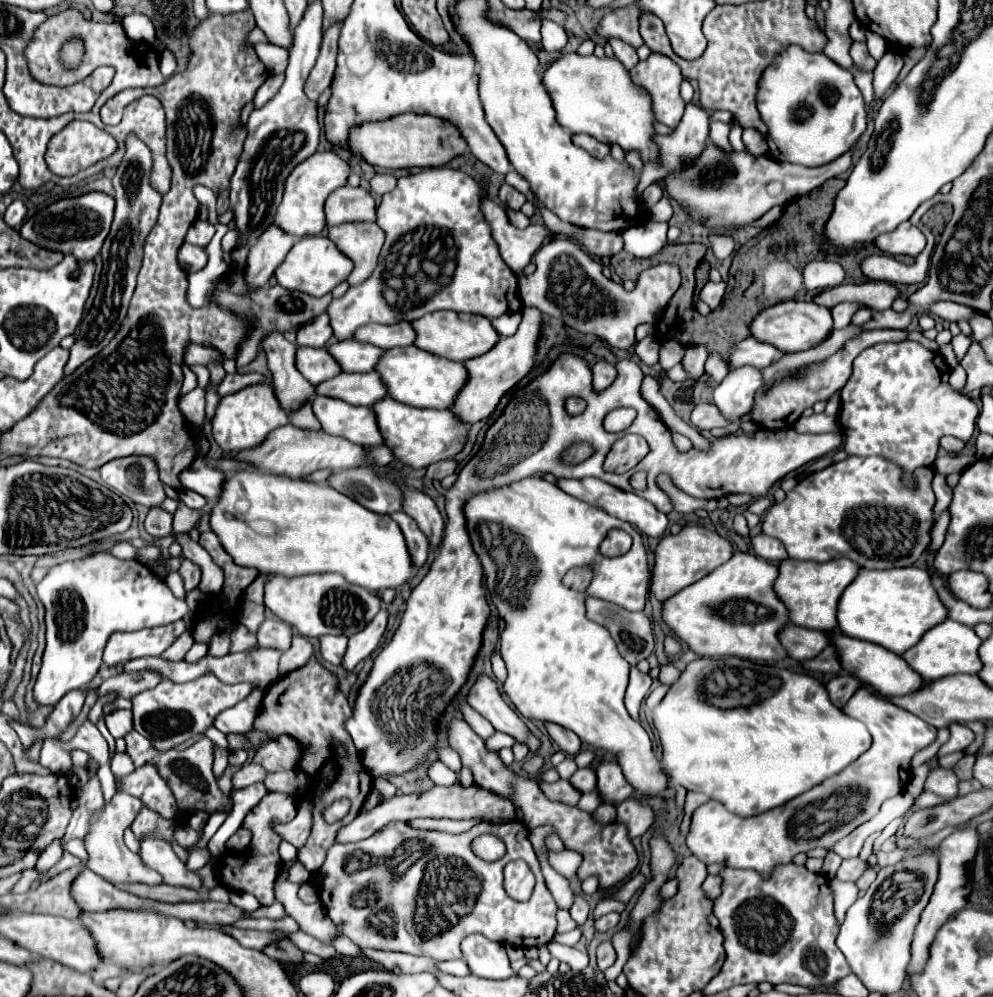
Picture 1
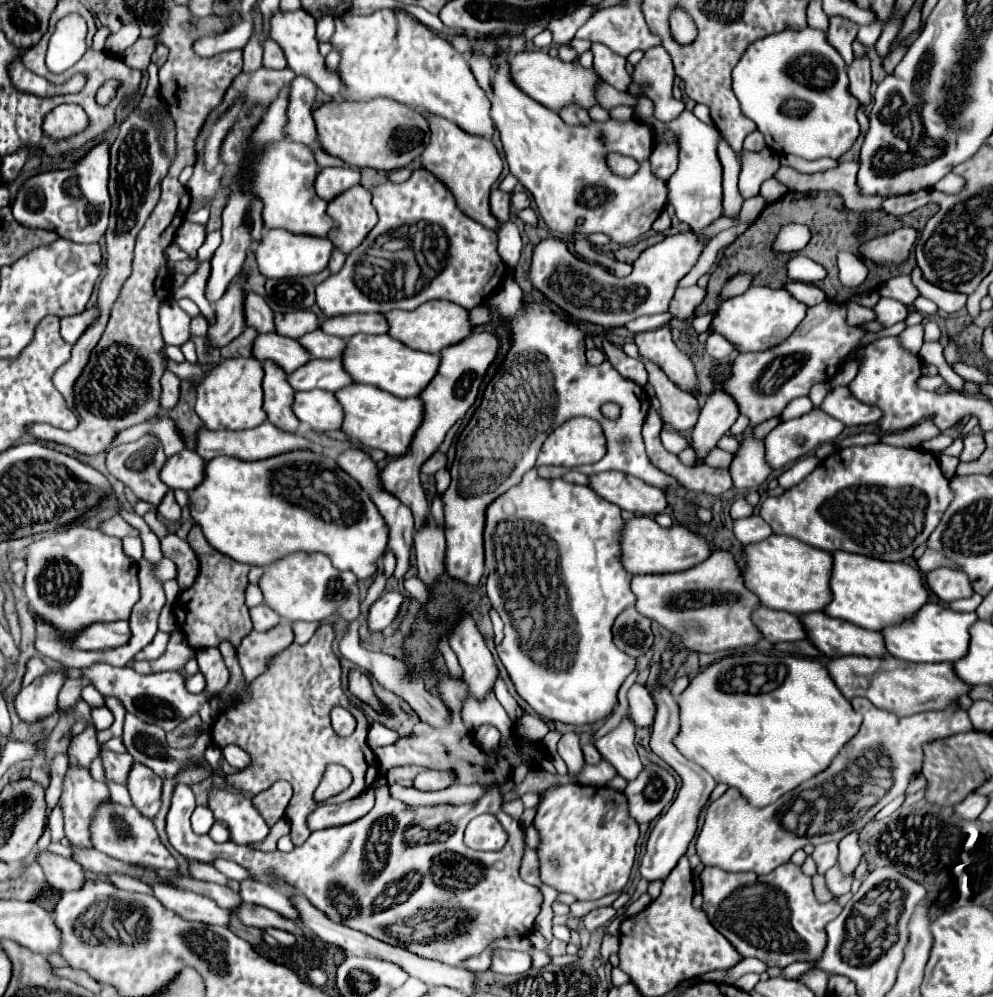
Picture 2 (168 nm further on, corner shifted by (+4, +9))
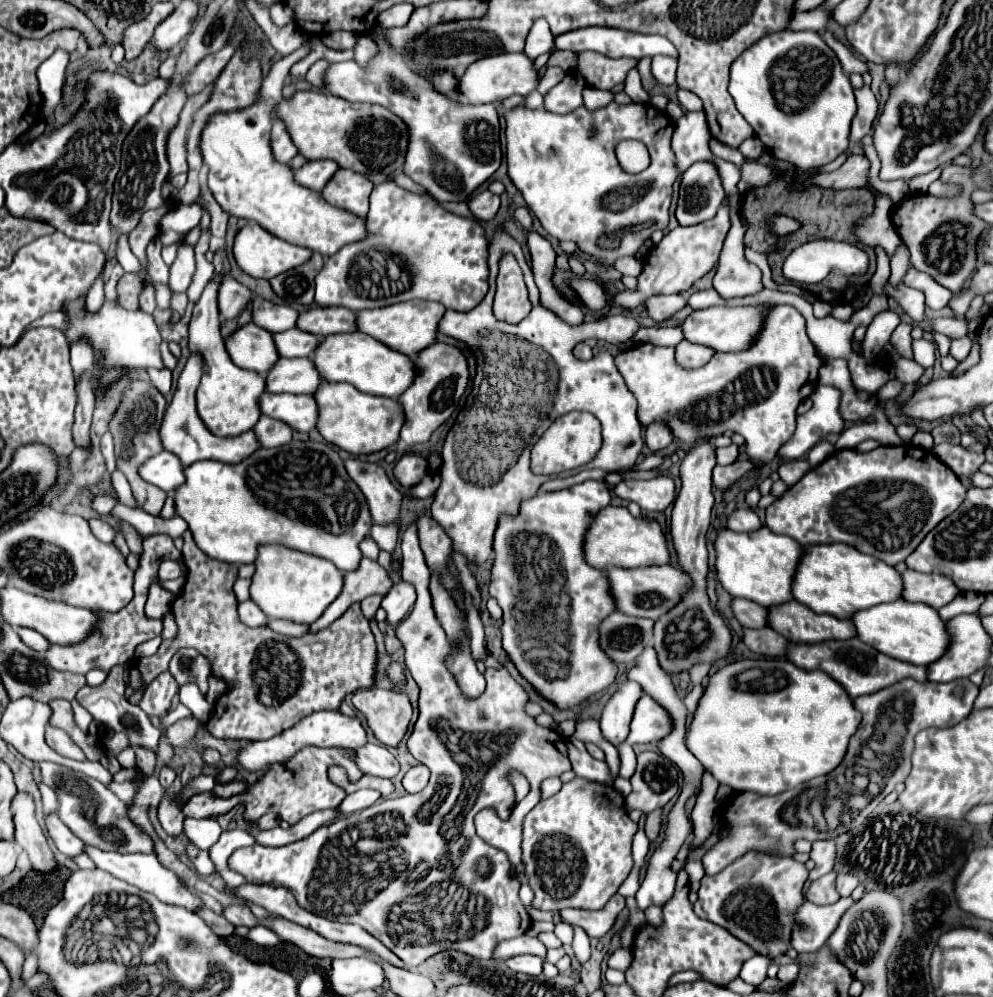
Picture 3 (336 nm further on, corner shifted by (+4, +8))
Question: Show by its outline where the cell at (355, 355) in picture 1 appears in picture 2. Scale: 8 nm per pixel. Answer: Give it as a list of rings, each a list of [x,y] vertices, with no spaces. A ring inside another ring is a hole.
[[[321,329],[303,335],[297,339],[315,359],[337,359],[345,353],[347,339],[335,337],[335,335],[325,335]]]

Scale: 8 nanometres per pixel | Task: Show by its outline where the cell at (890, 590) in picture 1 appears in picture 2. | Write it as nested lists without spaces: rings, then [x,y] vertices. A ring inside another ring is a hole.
[[[845,551],[833,553],[833,575],[831,575],[833,601],[823,613],[845,619],[857,627],[869,631],[883,631],[885,627],[897,627],[911,621],[917,611],[929,603],[929,589],[925,587],[923,573],[909,563],[889,563],[871,559],[865,555],[853,555]]]

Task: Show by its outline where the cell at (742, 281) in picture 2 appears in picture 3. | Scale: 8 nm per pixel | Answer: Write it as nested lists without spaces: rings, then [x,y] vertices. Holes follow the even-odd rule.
[[[739,196],[727,198],[731,204],[731,230],[725,238],[721,258],[717,262],[717,272],[713,278],[713,288],[723,298],[735,296],[749,296],[763,290],[761,284],[761,270],[747,261],[743,256],[743,234],[745,234],[745,220],[739,216]]]

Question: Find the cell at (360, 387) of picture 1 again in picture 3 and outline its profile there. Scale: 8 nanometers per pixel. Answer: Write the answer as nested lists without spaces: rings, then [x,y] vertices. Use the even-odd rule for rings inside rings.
[[[279,358],[277,364],[265,376],[267,392],[289,392],[289,394],[313,394],[321,378],[309,358]]]

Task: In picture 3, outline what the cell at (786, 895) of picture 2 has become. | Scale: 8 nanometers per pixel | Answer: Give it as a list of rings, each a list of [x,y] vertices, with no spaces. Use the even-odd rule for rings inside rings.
[[[749,852],[741,856],[741,860],[735,860],[729,864],[729,868],[723,868],[723,872],[713,876],[703,876],[701,888],[698,891],[698,899],[693,904],[693,910],[700,918],[709,920],[713,924],[723,926],[733,936],[749,944],[757,954],[779,958],[789,950],[789,936],[793,926],[793,914],[803,904],[803,886],[807,880],[807,868],[801,862],[795,862],[793,858],[773,858],[761,852]]]

